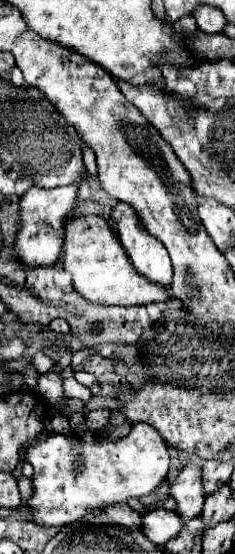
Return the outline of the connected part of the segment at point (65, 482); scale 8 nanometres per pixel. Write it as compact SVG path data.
M143 422L133 424L129 436L117 442L81 442L79 460L83 468L75 468L75 452L71 446L73 440L67 440L63 434L49 434L39 444L35 444L35 448L27 456L27 462L35 468L35 494L29 506L35 524L39 526L61 528L73 520L87 516L87 512L95 508L103 508L105 504L143 498L167 478L171 464L169 450L163 438L159 436L159 432L155 432L155 428Z

